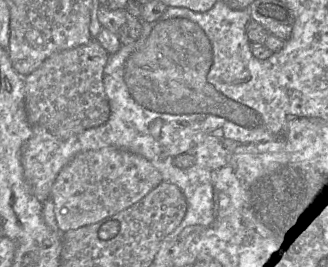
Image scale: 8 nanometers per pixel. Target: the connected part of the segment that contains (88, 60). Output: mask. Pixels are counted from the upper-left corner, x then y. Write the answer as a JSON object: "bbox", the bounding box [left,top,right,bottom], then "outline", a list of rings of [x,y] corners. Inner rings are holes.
{"bbox":[24,39,110,139],"outline":[[[92,39],[89,43],[57,52],[24,78],[24,106],[32,135],[68,139],[105,123],[110,108],[103,86],[108,52]]]}

